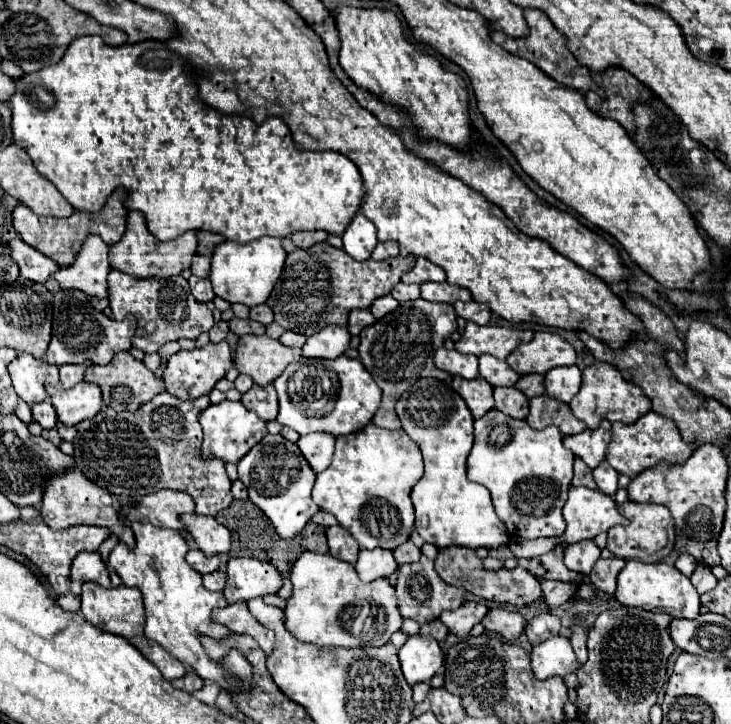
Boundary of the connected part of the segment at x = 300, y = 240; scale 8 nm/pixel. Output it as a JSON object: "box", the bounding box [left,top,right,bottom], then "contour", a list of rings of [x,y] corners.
{"box":[292,230,328,248],"contour":[[[312,230],[312,232],[294,232],[292,234],[292,242],[296,244],[296,248],[308,248],[314,246],[318,242],[324,242],[328,238],[328,232],[324,230]]]}

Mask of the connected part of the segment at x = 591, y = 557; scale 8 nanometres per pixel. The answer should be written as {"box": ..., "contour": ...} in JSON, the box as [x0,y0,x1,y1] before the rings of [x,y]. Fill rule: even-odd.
{"box":[564,540,600,574],"contour":[[[584,540],[578,544],[570,544],[564,550],[564,564],[580,574],[590,574],[594,562],[600,558],[600,548],[594,540]]]}

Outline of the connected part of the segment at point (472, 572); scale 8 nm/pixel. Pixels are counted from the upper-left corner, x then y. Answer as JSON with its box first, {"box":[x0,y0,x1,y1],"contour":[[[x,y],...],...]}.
{"box":[436,546,542,606],"contour":[[[450,546],[450,548],[442,548],[438,552],[438,558],[436,558],[436,572],[440,574],[440,578],[448,584],[454,584],[458,588],[464,588],[472,594],[476,594],[478,598],[484,598],[484,600],[494,600],[494,602],[508,602],[508,604],[514,604],[514,606],[524,606],[524,604],[530,604],[534,600],[540,598],[542,590],[540,590],[540,580],[530,574],[526,568],[522,566],[516,566],[514,570],[506,570],[506,568],[500,568],[496,572],[488,572],[482,568],[482,560],[476,558],[474,550],[470,548],[464,548],[464,546]]]}

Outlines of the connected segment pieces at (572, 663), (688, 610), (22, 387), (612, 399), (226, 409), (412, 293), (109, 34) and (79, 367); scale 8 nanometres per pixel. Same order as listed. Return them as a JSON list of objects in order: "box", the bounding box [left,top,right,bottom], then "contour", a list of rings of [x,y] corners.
[{"box":[532,634,580,680],"contour":[[[562,634],[548,638],[546,642],[532,648],[532,670],[538,680],[546,680],[550,676],[564,676],[576,672],[580,666],[576,662],[570,640]]]},{"box":[616,560,700,618],"contour":[[[628,560],[624,570],[618,574],[618,590],[616,598],[620,604],[638,606],[644,610],[666,612],[674,618],[696,618],[700,612],[700,594],[688,576],[684,576],[678,568],[668,566],[664,562],[646,564],[640,560]]]},{"box":[8,354,58,406],"contour":[[[20,354],[16,362],[10,362],[8,372],[16,394],[30,406],[46,398],[46,384],[58,384],[58,368],[36,360],[32,354]]]},{"box":[570,362,650,428],"contour":[[[594,362],[582,372],[582,388],[572,398],[570,410],[578,420],[586,422],[588,428],[596,428],[602,418],[608,418],[610,422],[632,422],[640,418],[650,410],[650,400],[636,384],[626,382],[616,366],[608,362]]]},{"box":[200,400,266,462],"contour":[[[224,400],[220,404],[210,404],[202,414],[200,414],[200,424],[204,430],[204,442],[202,442],[202,452],[204,458],[216,456],[224,462],[238,462],[252,446],[256,446],[264,436],[266,436],[266,422],[252,414],[250,410],[244,408],[242,402],[230,402]]]},{"box":[392,282,420,302],"contour":[[[400,282],[396,288],[392,288],[392,296],[394,296],[398,302],[418,300],[418,298],[420,298],[420,286],[418,286],[418,284],[404,284],[404,282]]]},{"box":[104,26,128,46],"contour":[[[104,26],[104,42],[106,42],[106,44],[110,44],[110,46],[118,46],[118,44],[124,44],[126,40],[128,40],[128,38],[126,38],[126,34],[124,34],[122,30]]]},{"box":[60,364,90,388],"contour":[[[66,364],[66,366],[60,366],[60,382],[64,388],[72,388],[76,386],[82,376],[84,376],[84,370],[88,368],[90,364]]]}]

